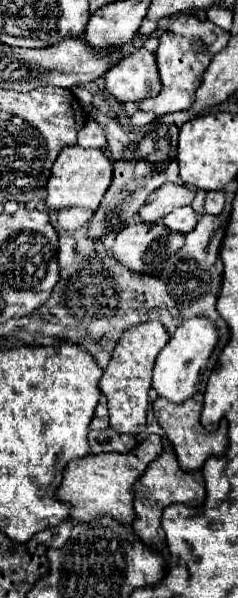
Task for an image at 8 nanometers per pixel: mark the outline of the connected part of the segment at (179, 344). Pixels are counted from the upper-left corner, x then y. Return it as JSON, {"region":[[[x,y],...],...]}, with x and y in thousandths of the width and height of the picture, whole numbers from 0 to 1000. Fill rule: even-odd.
{"region":[[[794,530],[777,533],[735,557],[718,560],[710,574],[676,584],[651,617],[643,617],[643,647],[668,664],[702,664],[727,674],[769,674],[803,667],[845,644],[853,620],[870,614],[870,604],[920,570],[912,547],[870,530]]]}

